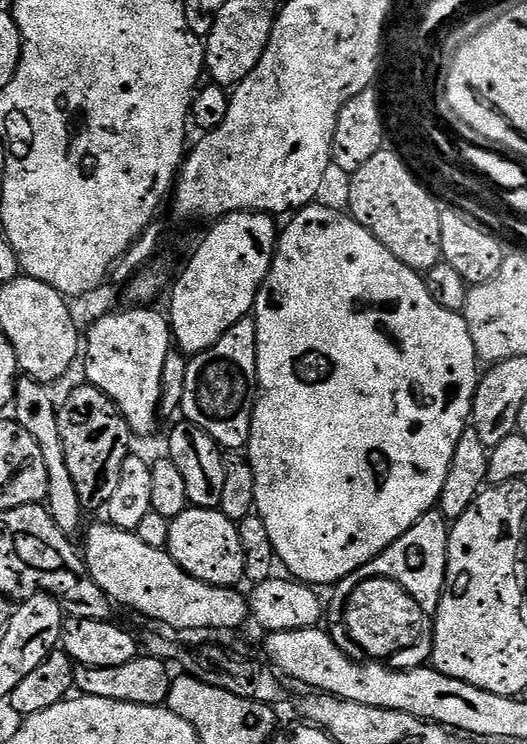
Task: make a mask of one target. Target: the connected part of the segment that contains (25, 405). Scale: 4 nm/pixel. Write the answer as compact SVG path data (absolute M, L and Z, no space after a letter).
M28 377L17 379L13 402L10 406L12 418L18 422L24 430L34 434L38 446L42 446L42 458L46 458L46 474L48 475L48 494L46 507L48 513L54 518L58 530L69 534L80 524L80 511L82 505L78 498L78 492L74 490L73 479L70 478L70 470L66 470L66 458L62 450L62 438L58 430L56 404L52 402L51 392L45 385L37 383Z

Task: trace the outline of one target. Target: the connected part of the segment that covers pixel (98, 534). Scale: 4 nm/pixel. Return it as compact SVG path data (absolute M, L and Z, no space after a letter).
M107 522L90 525L84 536L84 548L82 544L82 559L94 582L113 605L133 608L168 628L240 628L244 623L249 623L250 609L245 593L236 592L240 590L235 587L223 588L194 578L182 570L182 566L178 566L178 562L174 562L164 548L146 546L146 542L142 542L135 532L127 532Z

